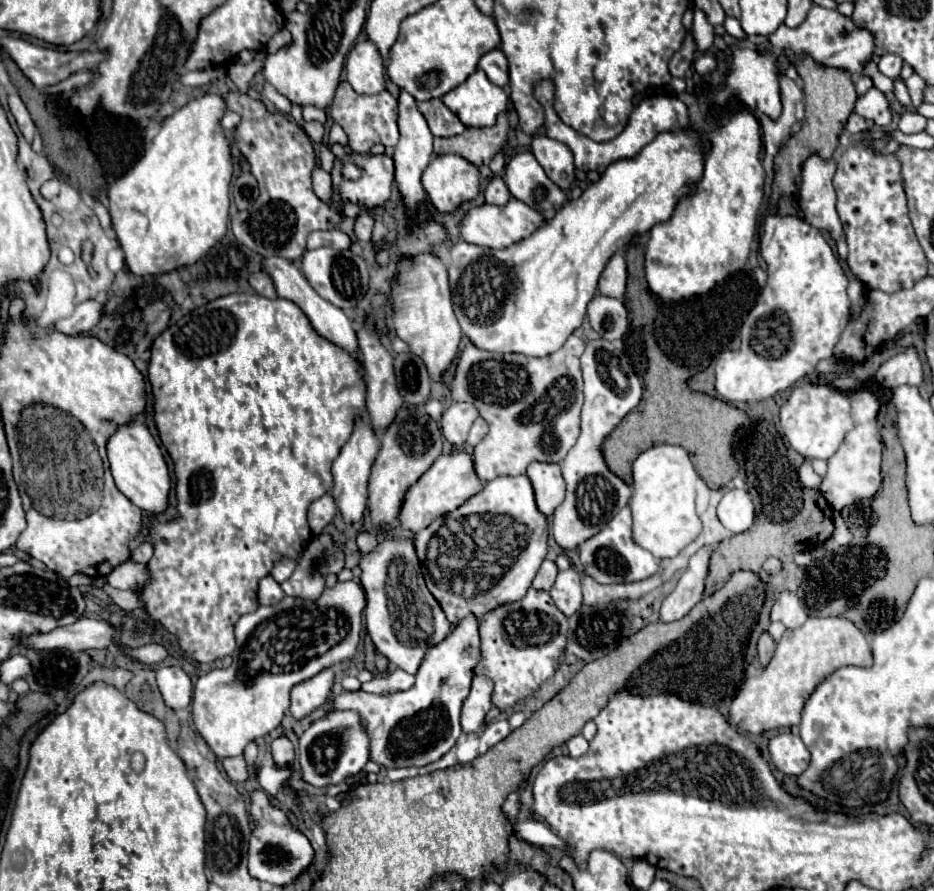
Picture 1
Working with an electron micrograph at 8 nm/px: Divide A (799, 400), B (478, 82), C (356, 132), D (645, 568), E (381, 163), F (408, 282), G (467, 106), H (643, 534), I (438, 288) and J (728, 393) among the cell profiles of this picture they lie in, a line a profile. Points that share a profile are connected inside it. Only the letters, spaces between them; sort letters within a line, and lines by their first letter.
A
B G
C
D
E
F I
H
J

